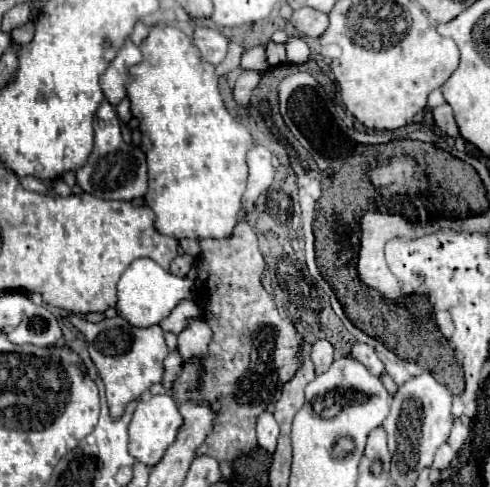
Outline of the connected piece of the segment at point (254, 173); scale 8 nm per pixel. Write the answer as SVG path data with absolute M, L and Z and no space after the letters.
M255 145L247 153L247 167L249 167L249 179L245 189L247 205L243 205L243 213L249 213L257 201L259 195L263 195L271 183L273 183L273 165L271 165L271 151L263 145Z

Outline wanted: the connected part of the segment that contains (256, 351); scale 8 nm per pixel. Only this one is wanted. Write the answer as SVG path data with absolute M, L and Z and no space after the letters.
M239 221L233 233L225 239L201 239L199 245L201 245L201 255L197 261L195 303L201 309L201 317L211 327L213 339L209 343L209 351L205 357L193 357L183 363L181 373L173 381L171 395L177 405L185 401L199 401L205 405L211 405L215 401L221 403L213 429L207 435L207 439L199 445L195 455L209 455L217 461L233 463L241 455L251 455L257 449L255 421L269 403L275 403L281 397L283 385L299 369L301 363L297 361L297 351L303 339L295 331L293 323L279 315L271 295L261 285L265 261L257 247L257 235L253 233L247 221Z

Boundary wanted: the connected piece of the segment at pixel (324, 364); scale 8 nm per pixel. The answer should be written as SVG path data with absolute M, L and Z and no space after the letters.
M317 339L311 345L311 359L315 363L315 373L323 373L333 363L333 345L327 339Z

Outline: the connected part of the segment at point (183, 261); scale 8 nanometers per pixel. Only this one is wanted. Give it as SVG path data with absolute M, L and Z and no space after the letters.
M189 253L177 255L177 257L171 261L171 271L177 273L177 275L187 275L189 269L193 267L193 263L195 263L195 257L191 257Z

